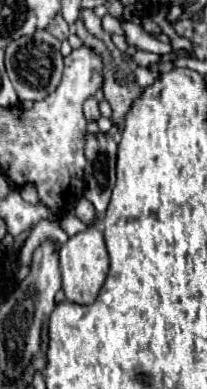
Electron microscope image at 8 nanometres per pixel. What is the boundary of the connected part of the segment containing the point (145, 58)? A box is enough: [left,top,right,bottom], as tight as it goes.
[132,51,160,67]

